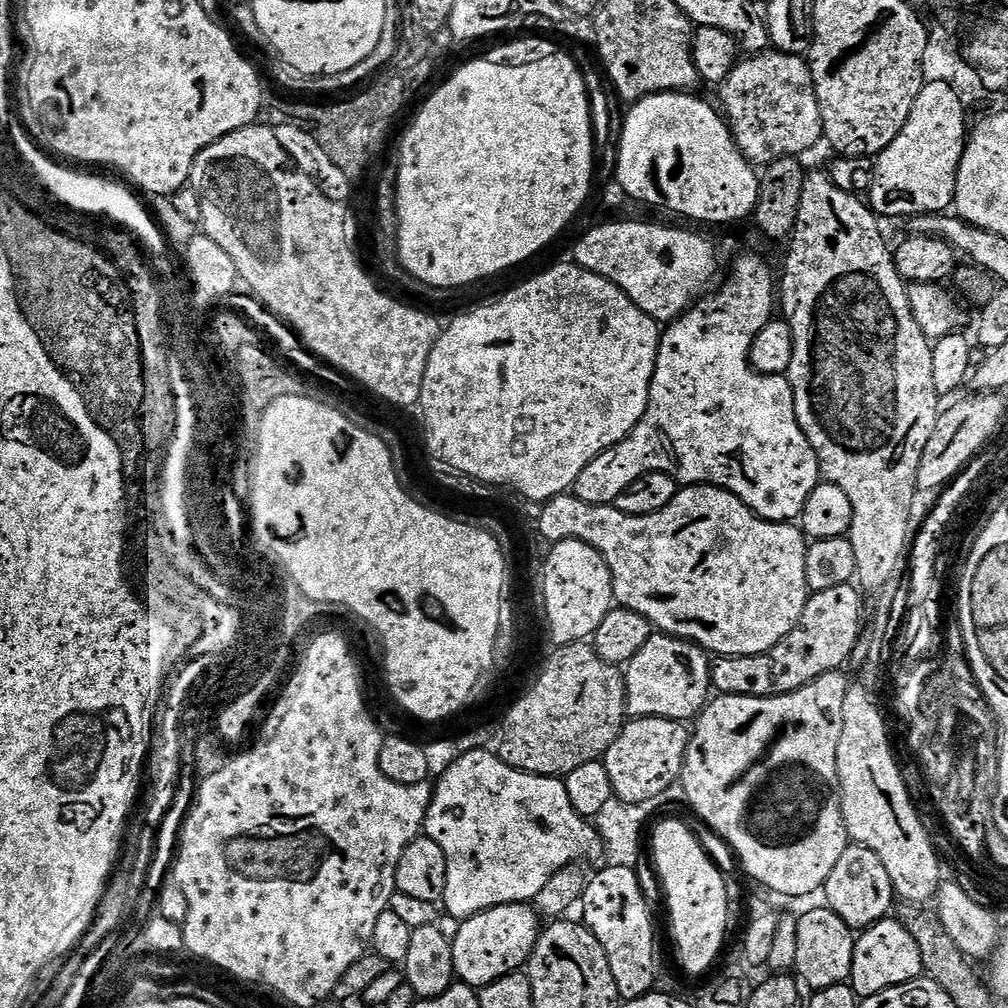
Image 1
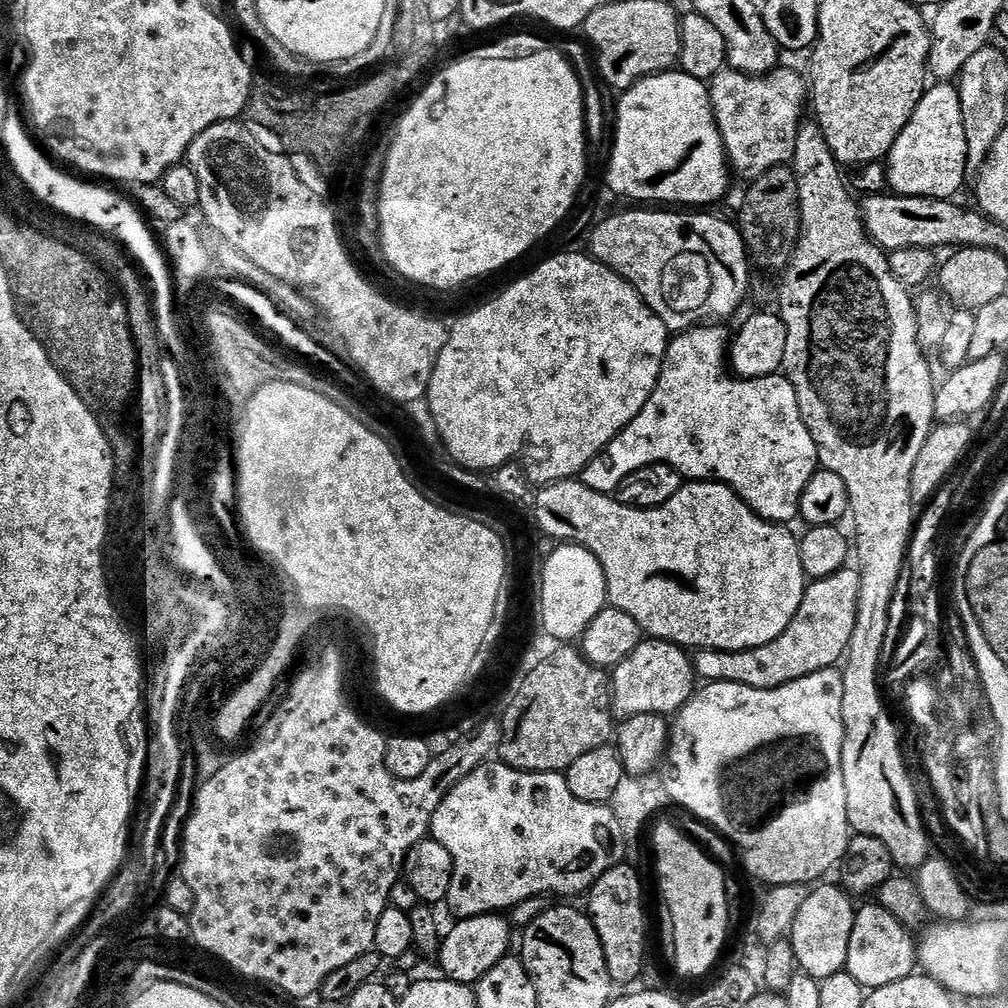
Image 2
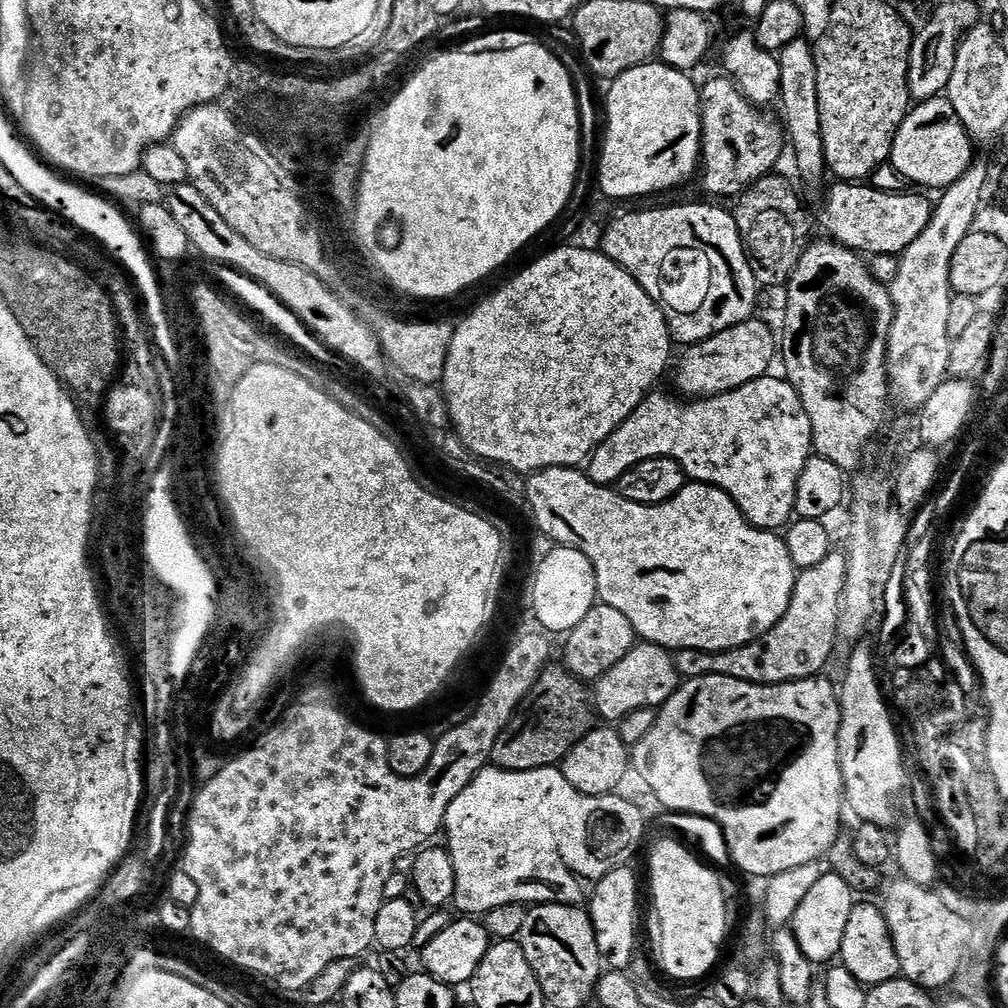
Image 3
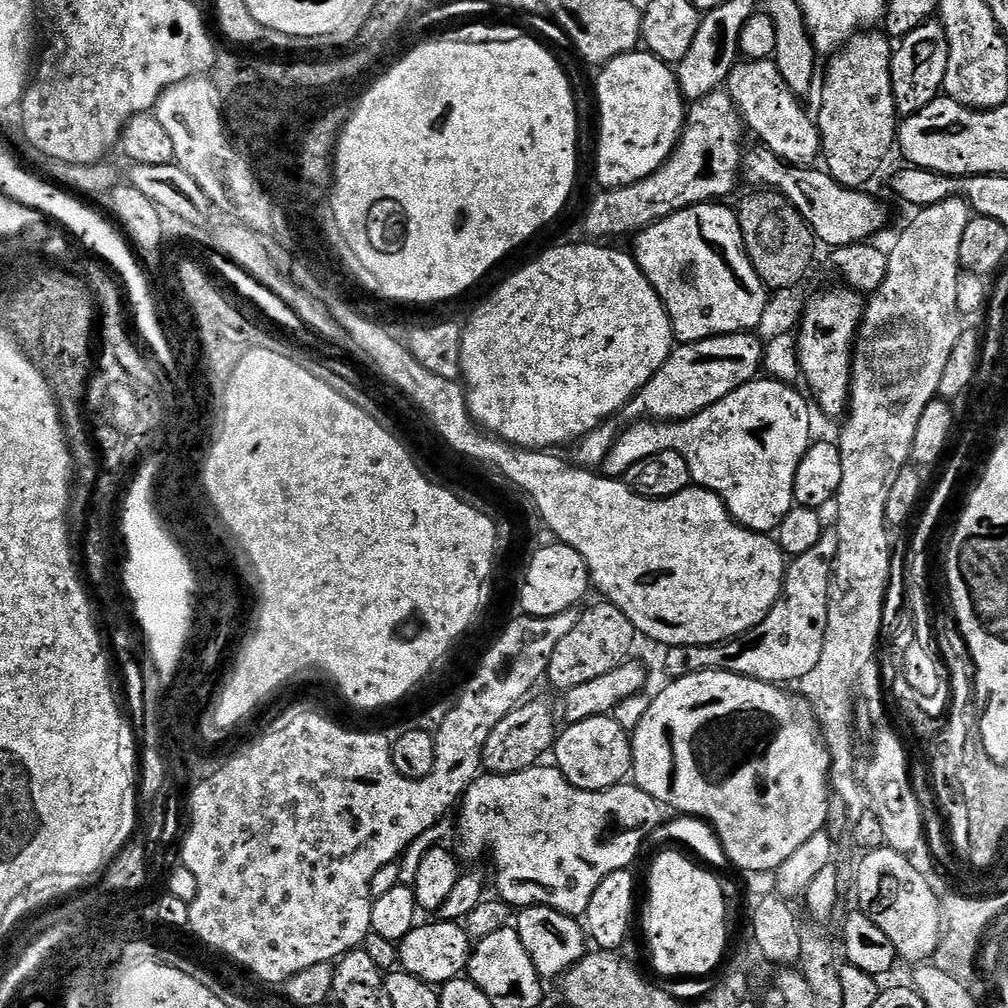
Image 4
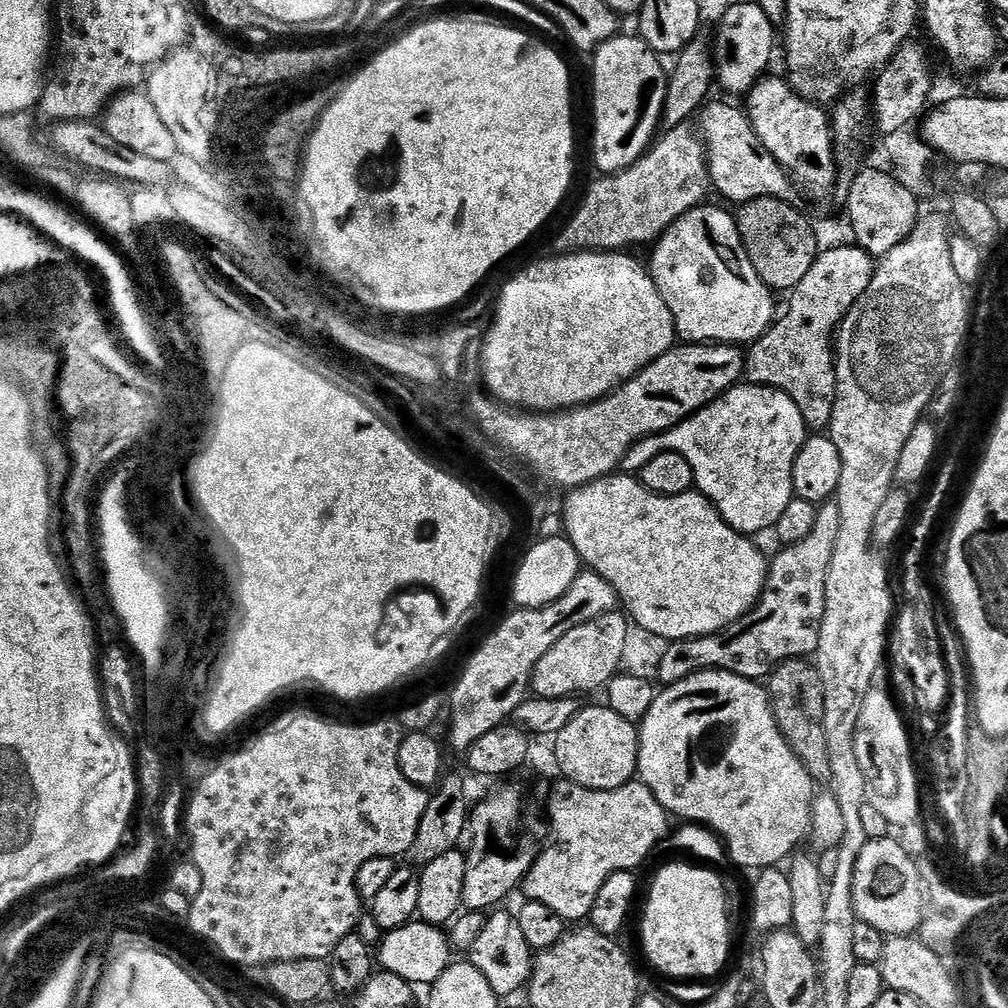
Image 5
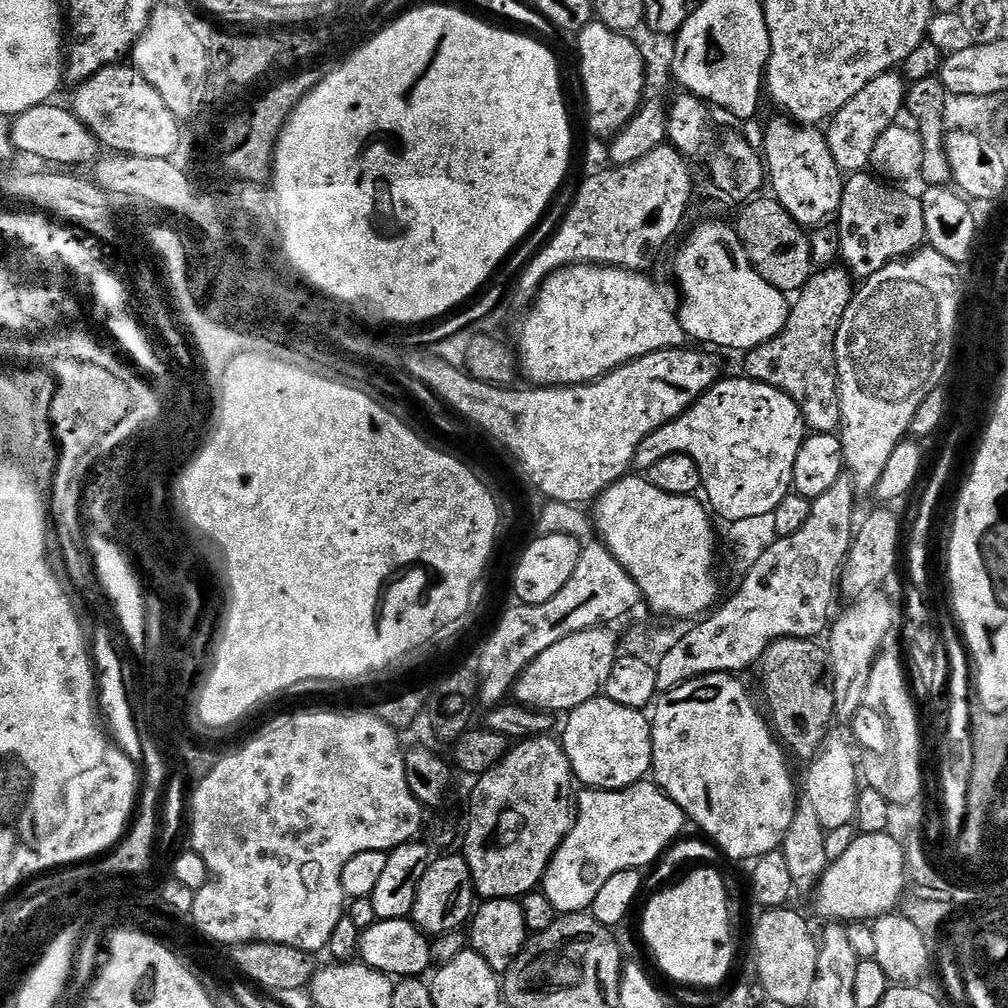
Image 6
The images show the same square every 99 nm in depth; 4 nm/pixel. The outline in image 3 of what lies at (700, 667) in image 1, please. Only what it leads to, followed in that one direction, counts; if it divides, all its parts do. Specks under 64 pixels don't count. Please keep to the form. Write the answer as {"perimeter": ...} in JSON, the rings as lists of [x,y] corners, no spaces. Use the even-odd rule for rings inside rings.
{"perimeter":[[[637,642],[630,654],[622,658],[622,662],[610,666],[606,674],[596,679],[590,692],[590,700],[594,705],[595,715],[604,719],[601,721],[619,722],[639,708],[660,709],[676,693],[681,683],[680,671],[677,670],[673,653],[669,649],[657,644]]]}

